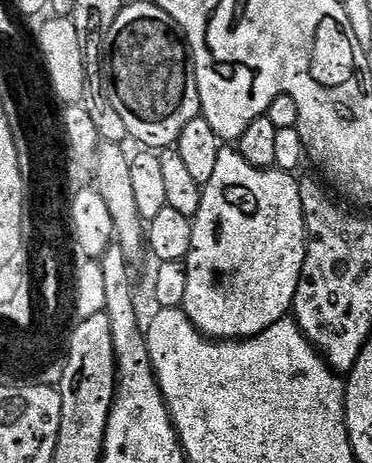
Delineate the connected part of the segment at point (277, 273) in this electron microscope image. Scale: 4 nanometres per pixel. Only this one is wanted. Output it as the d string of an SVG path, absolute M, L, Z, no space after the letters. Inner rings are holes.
M223 147L219 151L219 164L216 165L211 179L207 182L201 191L201 206L197 216L192 218L193 234L191 235L191 251L185 258L183 264L187 271L187 295L183 306L185 314L201 333L210 339L244 339L254 337L267 327L275 323L286 320L290 316L295 299L295 291L299 287L299 279L303 271L305 262L305 242L307 234L305 232L305 212L301 202L301 186L298 178L292 172L279 169L260 169L255 167L244 158L236 148Z

